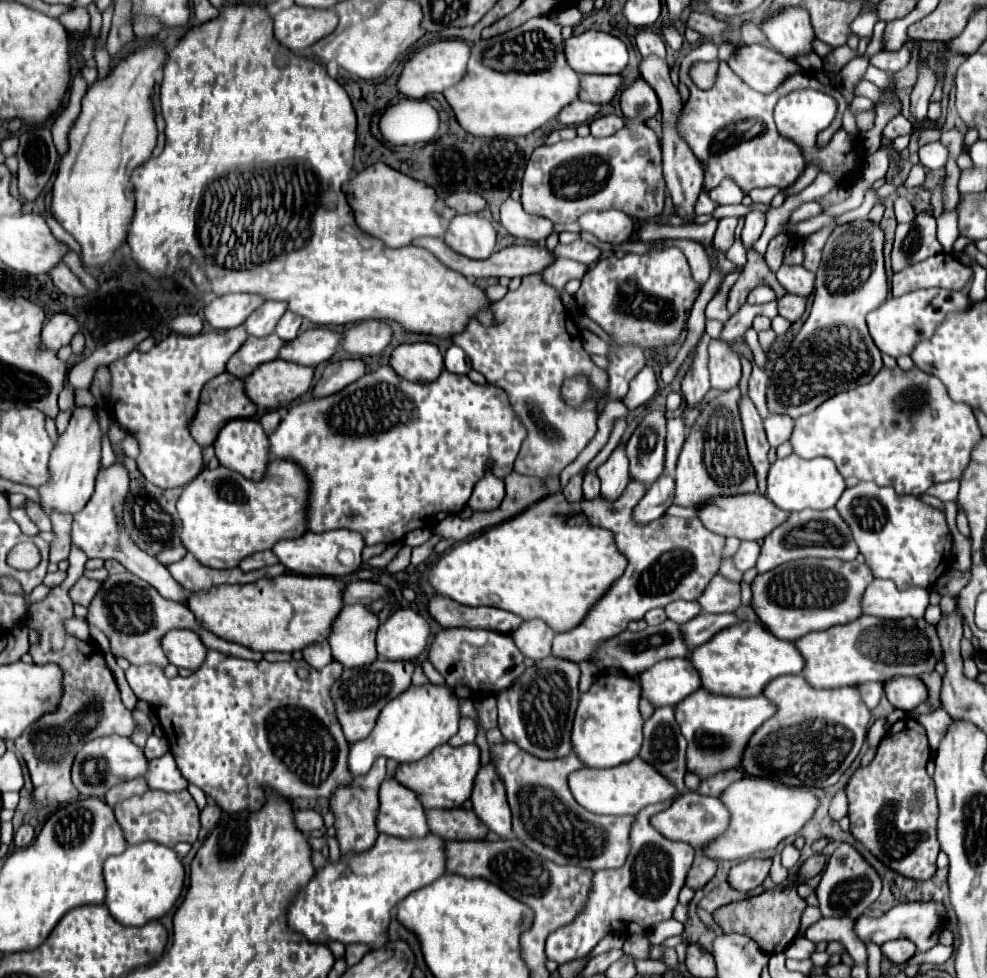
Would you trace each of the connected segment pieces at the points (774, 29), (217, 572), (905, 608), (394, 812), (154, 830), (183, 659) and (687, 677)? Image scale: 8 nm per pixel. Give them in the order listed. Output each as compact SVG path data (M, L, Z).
M805 9L781 11L761 25L771 47L789 59L813 53L813 27Z
M187 553L181 561L167 565L169 573L173 575L173 579L189 593L201 591L201 589L209 589L211 585L221 585L221 583L253 583L257 579L263 577L277 577L285 573L285 567L281 563L271 565L271 567L263 567L257 571L241 571L239 567L235 569L211 569L201 565L191 553Z
M873 579L861 599L861 613L879 619L921 619L929 605L929 591L911 587L897 591L895 583Z
M385 779L379 787L377 831L393 837L423 837L429 833L419 799L395 779Z
M147 791L139 797L129 797L117 803L113 811L129 845L137 845L143 841L157 841L167 847L175 847L181 841L195 843L199 833L199 809L189 791L179 791L179 793Z
M189 629L169 631L163 637L163 651L173 665L187 669L197 669L207 657L207 647L201 637Z
M663 659L639 675L641 697L653 707L675 707L681 699L701 687L699 675L689 659Z

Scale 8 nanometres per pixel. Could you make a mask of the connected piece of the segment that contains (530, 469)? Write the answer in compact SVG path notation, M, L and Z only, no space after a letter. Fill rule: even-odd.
M533 273L529 277L523 277L519 289L509 291L501 301L493 303L495 313L495 325L485 327L475 321L469 323L467 331L453 337L453 343L459 345L465 355L471 361L471 367L479 371L487 383L501 387L511 403L511 409L527 429L527 437L521 445L521 451L515 459L515 471L523 475L537 475L541 479L545 477L557 477L569 463L575 461L575 457L587 447L587 443L597 433L597 405L599 405L599 393L605 391L607 385L607 373L599 369L587 351L583 351L581 331L569 317L567 309L563 307L559 291L543 281L541 273ZM575 375L585 375L589 385L593 387L593 397L581 403L579 407L571 407L561 397L561 385L565 379L571 379Z

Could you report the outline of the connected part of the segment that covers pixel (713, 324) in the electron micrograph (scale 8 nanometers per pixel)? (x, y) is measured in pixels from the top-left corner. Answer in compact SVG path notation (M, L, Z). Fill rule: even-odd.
M705 317L705 320L705 332L707 332L712 339L720 339L721 329L723 329L725 322L721 322L716 318L708 319L707 317Z

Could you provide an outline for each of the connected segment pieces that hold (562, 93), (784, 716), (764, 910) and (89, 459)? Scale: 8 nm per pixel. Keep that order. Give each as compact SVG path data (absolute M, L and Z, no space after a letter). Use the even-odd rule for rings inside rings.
M535 17L517 29L491 39L479 39L471 47L467 71L459 83L443 91L445 101L455 113L457 123L475 137L517 137L529 135L537 127L545 125L549 119L577 99L579 75L565 63L563 57L563 37L561 25L549 17Z
M785 675L769 681L769 685L765 685L763 695L777 707L777 713L751 735L741 757L741 769L751 777L761 777L791 787L827 789L835 785L841 779L841 775L849 769L853 759L859 755L871 719L871 713L865 707L865 703L861 703L857 689L813 689L805 683L803 675Z
M815 853L813 857L809 857L807 861L803 861L799 865L799 871L797 871L797 877L793 883L787 883L787 885L781 885L781 887L773 887L769 891L763 891L761 895L755 895L755 897L747 897L743 901L737 901L737 903L729 903L729 905L723 905L719 909L715 909L713 913L713 921L721 927L721 931L725 933L741 933L741 935L747 935L751 937L767 955L771 953L781 953L785 951L791 941L795 939L795 935L799 933L799 927L801 927L801 913L805 911L807 903L805 899L801 899L797 895L797 887L803 883L803 881L809 881L813 879L815 875L819 875L825 867L825 857L821 853Z
M75 403L69 425L51 451L51 463L49 463L51 481L43 489L39 489L41 507L45 513L49 513L51 509L63 513L77 513L85 507L85 503L93 495L95 477L101 467L101 439L103 431L99 427L99 417L95 409Z

